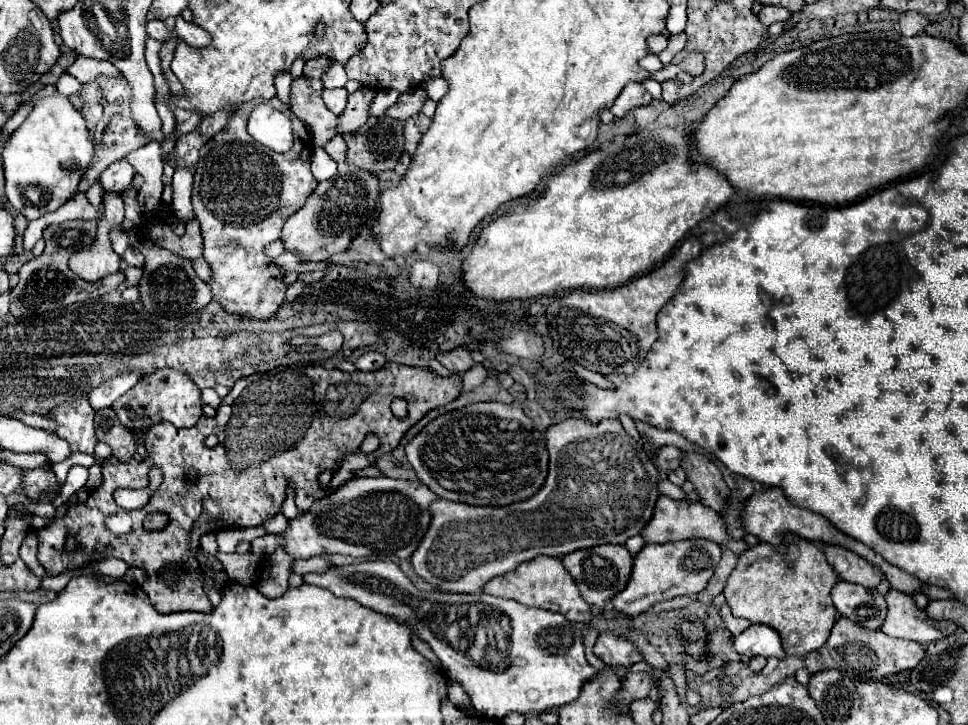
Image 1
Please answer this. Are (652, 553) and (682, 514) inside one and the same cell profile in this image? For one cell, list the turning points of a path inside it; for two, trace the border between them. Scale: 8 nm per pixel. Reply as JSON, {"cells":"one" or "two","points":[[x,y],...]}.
{"cells":"two","points":[[646,544],[665,543],[670,541],[681,540],[705,539],[710,540],[711,542],[714,542],[715,544],[718,544],[720,547],[723,548]]}

